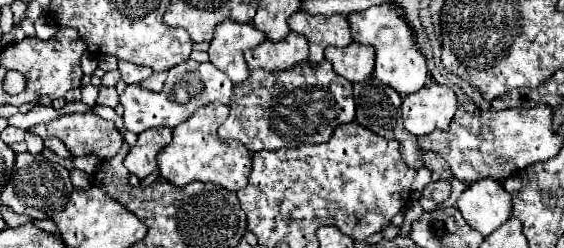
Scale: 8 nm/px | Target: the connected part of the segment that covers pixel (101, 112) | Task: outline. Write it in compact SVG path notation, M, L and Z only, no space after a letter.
M95 106L93 108L93 112L97 114L97 116L101 116L101 118L109 118L109 120L113 120L115 122L115 126L117 126L117 130L119 132L123 132L125 128L123 128L123 118L113 110L113 108L103 108L103 106Z

